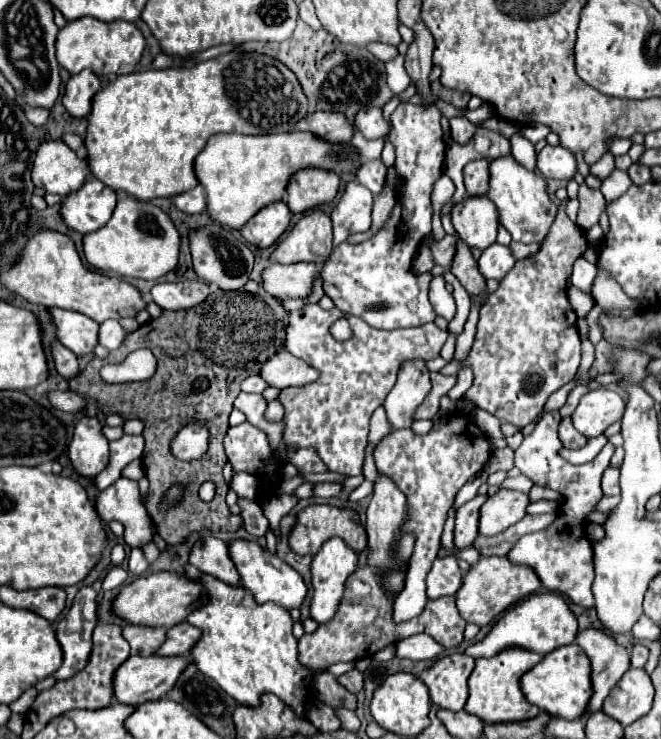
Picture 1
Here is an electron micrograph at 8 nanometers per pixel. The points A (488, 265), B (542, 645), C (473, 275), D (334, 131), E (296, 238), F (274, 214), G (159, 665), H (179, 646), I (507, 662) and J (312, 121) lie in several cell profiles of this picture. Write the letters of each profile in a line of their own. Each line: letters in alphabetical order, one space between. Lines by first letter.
A
B
C
D J
E
F
G
H
I

